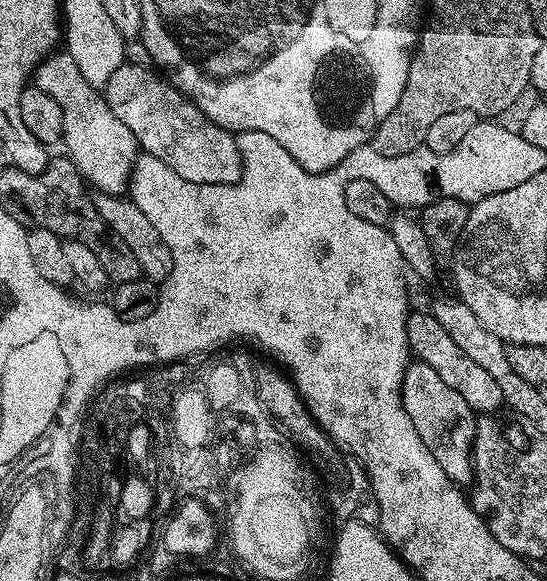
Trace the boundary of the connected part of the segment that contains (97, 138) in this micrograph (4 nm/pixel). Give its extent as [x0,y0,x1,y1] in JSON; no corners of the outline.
[31,50,139,193]

